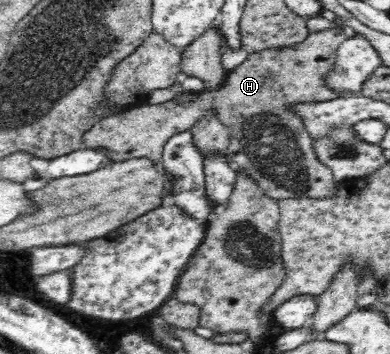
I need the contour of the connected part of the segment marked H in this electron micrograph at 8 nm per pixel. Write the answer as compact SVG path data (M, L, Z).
M336 18L335 27L309 36L293 46L263 49L250 54L238 67L227 74L224 85L218 90L202 91L191 102L178 104L169 100L160 104L142 103L130 110L120 111L116 115L108 115L96 122L83 135L82 148L106 148L108 162L119 162L130 158L144 157L152 160L154 164L162 161L163 147L173 135L189 131L201 117L208 112L214 112L220 121L229 129L230 143L228 144L227 157L236 169L248 172L249 176L261 188L264 195L272 199L298 199L311 197L312 199L328 199L334 197L339 182L335 179L332 170L326 167L315 154L313 141L302 124L302 118L288 110L292 103L312 103L312 101L330 101L339 95L325 86L323 79L335 64L335 55L338 47L348 37L344 34L342 26L344 20Z

